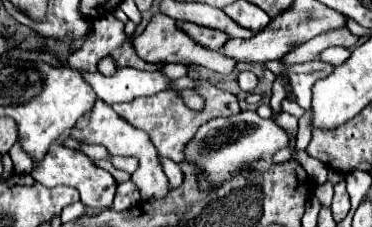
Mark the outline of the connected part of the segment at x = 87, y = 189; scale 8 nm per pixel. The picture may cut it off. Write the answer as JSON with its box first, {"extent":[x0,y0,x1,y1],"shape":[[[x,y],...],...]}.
{"extent":[32,145,116,209],"shape":[[[52,145],[46,157],[42,159],[42,163],[36,169],[32,169],[32,177],[44,187],[66,185],[66,187],[78,189],[80,201],[88,207],[102,207],[102,209],[110,207],[110,201],[114,199],[114,193],[116,193],[116,181],[108,171],[96,167],[88,155],[74,151],[70,147],[64,147],[64,145]]]}

